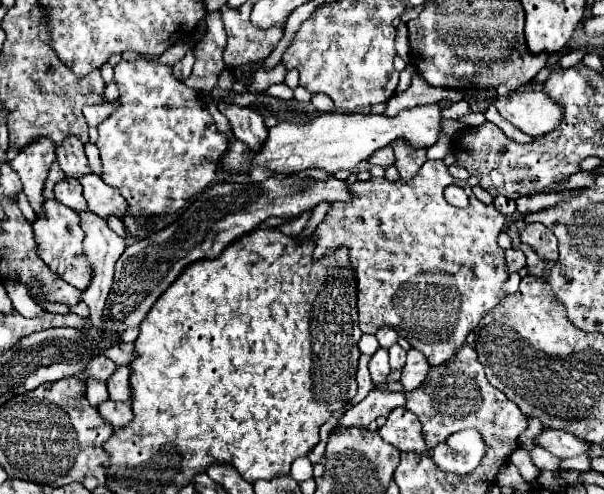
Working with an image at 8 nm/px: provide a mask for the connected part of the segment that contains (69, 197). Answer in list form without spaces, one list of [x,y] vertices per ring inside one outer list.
[[[63,179],[55,185],[55,199],[69,205],[75,211],[85,209],[85,205],[87,205],[81,193],[83,191],[81,191],[81,185],[77,179]]]

